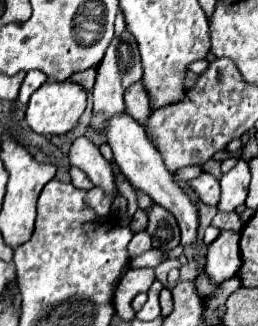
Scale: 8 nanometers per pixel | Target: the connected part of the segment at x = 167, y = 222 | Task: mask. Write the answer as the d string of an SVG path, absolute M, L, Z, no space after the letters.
M153 204L153 210L149 212L147 234L151 234L153 238L153 248L163 250L163 254L169 254L173 248L179 246L177 220L157 204Z

